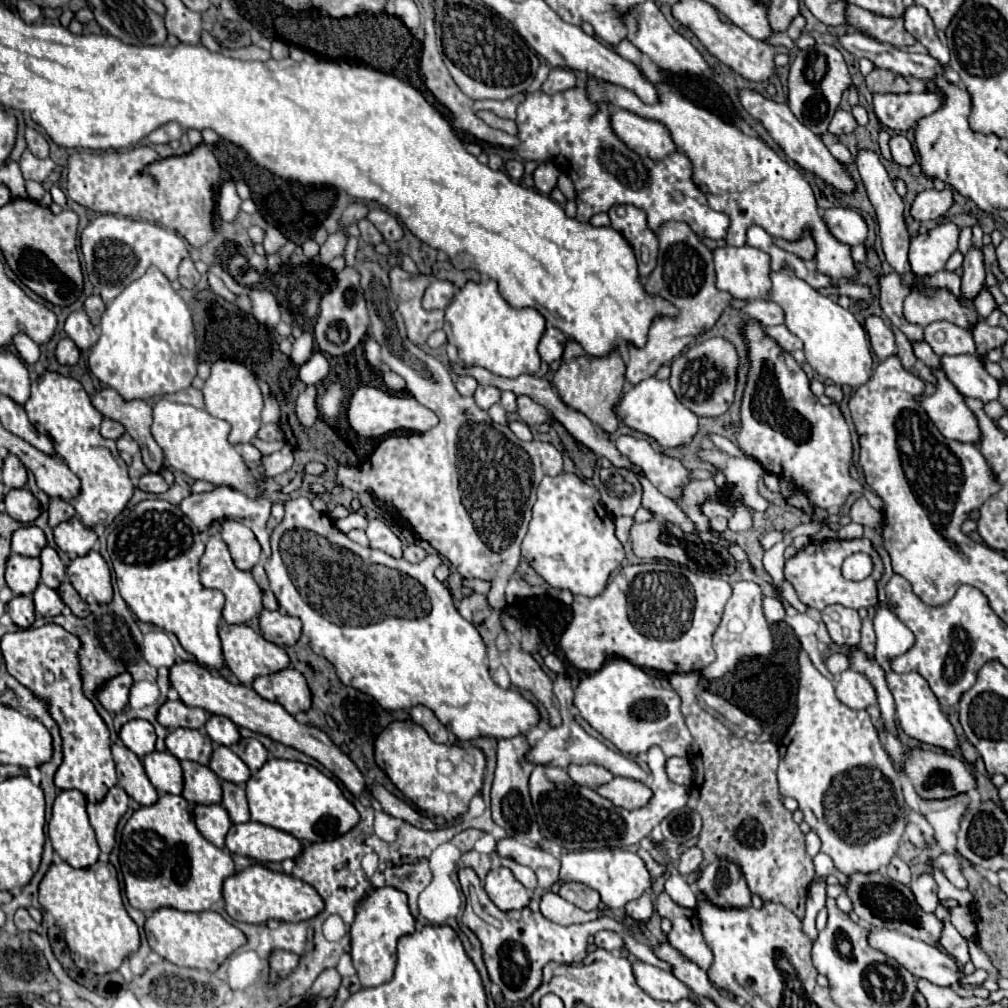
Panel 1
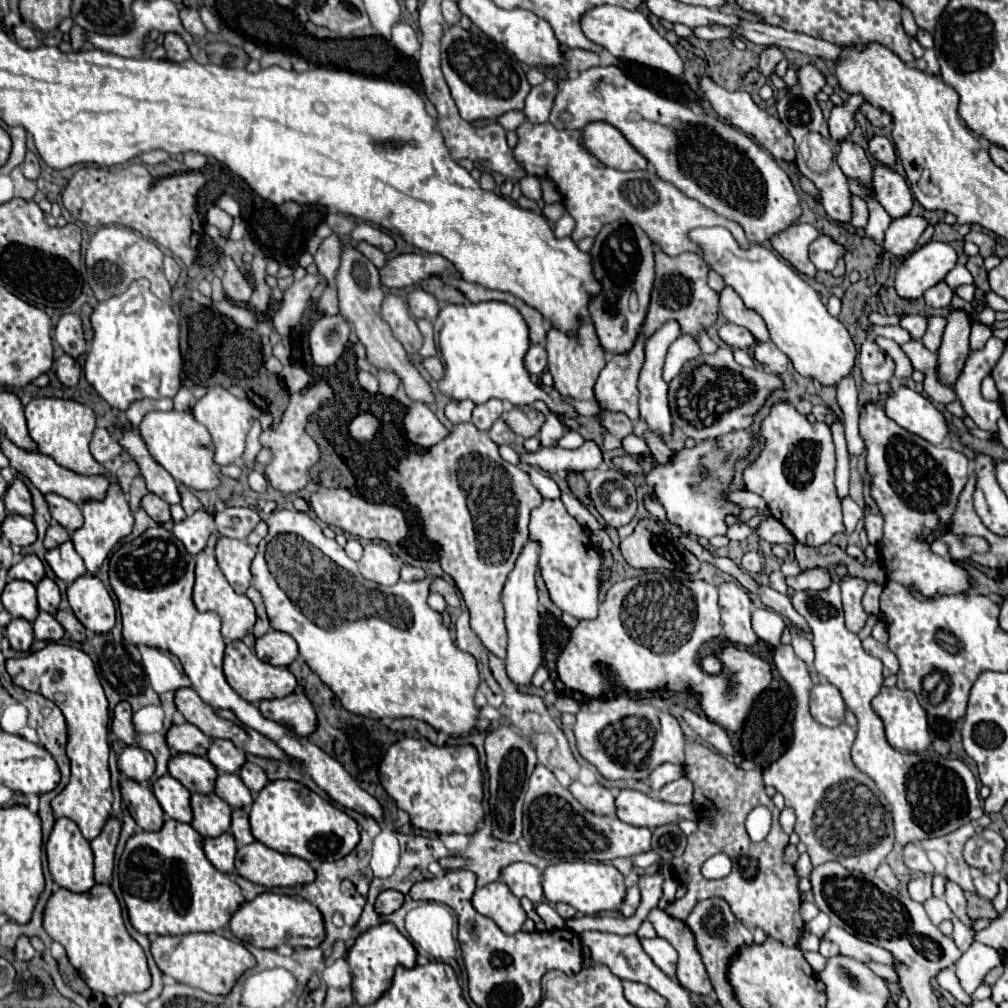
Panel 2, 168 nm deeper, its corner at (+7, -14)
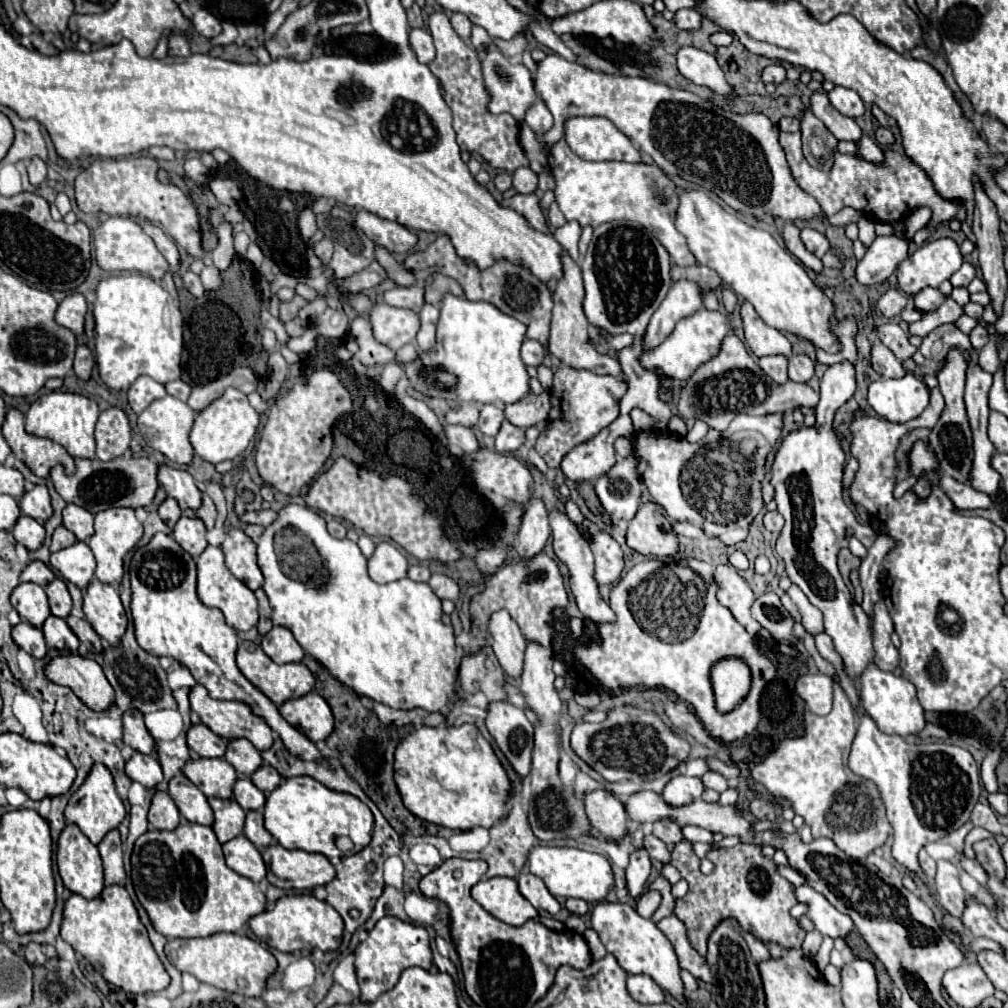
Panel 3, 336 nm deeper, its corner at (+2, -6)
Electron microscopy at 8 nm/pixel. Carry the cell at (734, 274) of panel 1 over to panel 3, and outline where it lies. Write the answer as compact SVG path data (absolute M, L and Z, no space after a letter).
M745 302L741 306L741 318L747 346L755 356L769 356L769 354L781 354L785 358L793 356L791 342L785 338L785 334L781 334L777 328L767 326L751 304Z

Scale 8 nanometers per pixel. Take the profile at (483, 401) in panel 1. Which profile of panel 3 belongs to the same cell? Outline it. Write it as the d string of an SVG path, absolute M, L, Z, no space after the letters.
M485 404L485 406L481 408L477 428L479 428L485 436L495 436L495 434L499 432L503 420L505 420L505 416L503 416L503 406L501 406L501 404Z

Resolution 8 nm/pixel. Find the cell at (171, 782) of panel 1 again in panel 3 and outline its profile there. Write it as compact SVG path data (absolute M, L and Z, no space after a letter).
M177 774L171 778L169 794L187 822L213 826L213 810L207 802L207 796L185 774Z

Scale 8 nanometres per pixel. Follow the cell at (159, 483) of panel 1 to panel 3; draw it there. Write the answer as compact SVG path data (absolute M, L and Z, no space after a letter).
M169 496L169 498L159 506L159 516L161 516L161 520L163 520L169 528L173 528L173 526L177 524L177 520L181 518L181 508L179 508L177 500Z

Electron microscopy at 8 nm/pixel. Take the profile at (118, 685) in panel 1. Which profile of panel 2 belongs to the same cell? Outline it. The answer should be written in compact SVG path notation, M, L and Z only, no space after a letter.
M118 702L112 716L112 732L124 744L134 744L134 726L132 726L132 708L128 702Z

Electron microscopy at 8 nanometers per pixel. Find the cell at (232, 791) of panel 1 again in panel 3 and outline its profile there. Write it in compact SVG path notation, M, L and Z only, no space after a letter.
M263 810L247 812L247 820L245 820L243 834L245 834L259 850L265 850L265 848L273 842L273 836L271 836L271 834L265 830L265 826L263 826Z

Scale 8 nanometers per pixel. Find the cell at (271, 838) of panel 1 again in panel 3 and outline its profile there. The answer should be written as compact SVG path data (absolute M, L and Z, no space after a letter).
M273 844L265 848L263 860L269 872L283 882L283 888L313 890L315 886L325 886L335 878L335 868L323 854L285 850L283 846Z

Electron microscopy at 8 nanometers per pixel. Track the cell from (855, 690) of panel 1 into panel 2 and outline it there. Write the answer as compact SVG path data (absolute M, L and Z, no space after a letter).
M820 682L814 686L810 694L810 712L824 726L838 726L846 716L844 698L840 698L840 690L830 682Z

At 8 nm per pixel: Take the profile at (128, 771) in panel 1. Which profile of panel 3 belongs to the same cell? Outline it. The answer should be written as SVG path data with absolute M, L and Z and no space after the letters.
M155 792L149 808L149 824L157 830L175 830L181 824L181 814L173 806L173 798L167 792Z

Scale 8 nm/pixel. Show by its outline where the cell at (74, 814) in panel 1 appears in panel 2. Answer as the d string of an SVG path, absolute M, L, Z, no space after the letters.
M56 818L52 834L46 842L46 856L48 856L48 868L58 886L68 888L70 892L88 892L94 886L90 842L82 836L80 828L70 818Z

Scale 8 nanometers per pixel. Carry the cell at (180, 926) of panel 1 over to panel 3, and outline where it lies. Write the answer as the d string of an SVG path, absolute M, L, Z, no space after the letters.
M221 932L209 938L171 938L165 946L165 954L179 972L187 972L199 982L249 998L259 998L267 988L267 978L277 970L277 960L267 948L239 934Z

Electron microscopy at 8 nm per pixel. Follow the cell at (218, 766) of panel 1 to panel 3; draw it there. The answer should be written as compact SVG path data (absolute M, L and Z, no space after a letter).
M239 778L235 788L233 788L233 798L235 802L245 810L259 810L265 806L265 794L261 790L257 790L257 786L249 780L249 778Z

